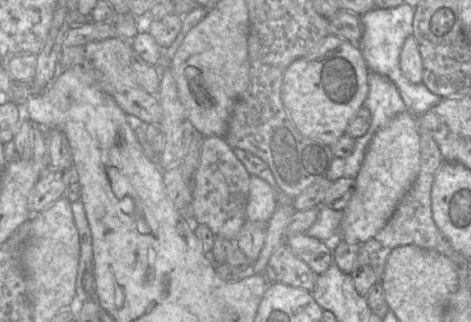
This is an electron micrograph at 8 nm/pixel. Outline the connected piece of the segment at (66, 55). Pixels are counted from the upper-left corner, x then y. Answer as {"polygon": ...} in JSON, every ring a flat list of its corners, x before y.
{"polygon":[[110,38,85,45,62,47,58,61,59,69,80,66,93,79,94,85,109,94,120,108,150,124,158,124,162,118,162,108,158,99,145,91,137,82,131,68,133,48,131,39]]}

